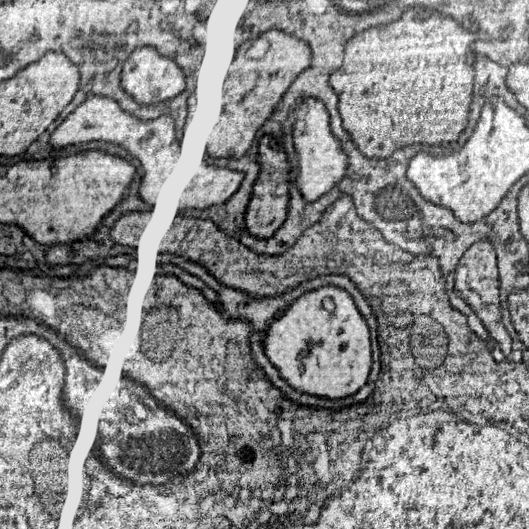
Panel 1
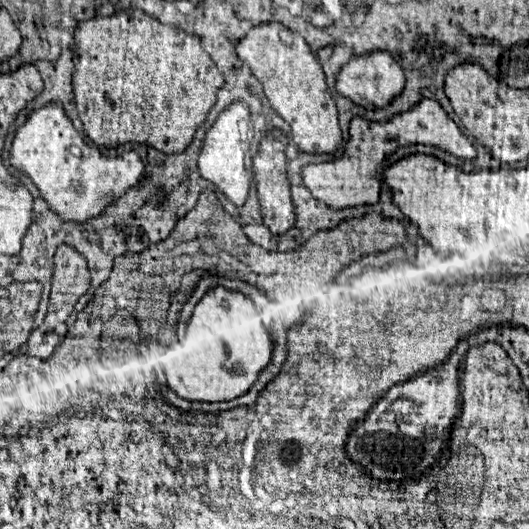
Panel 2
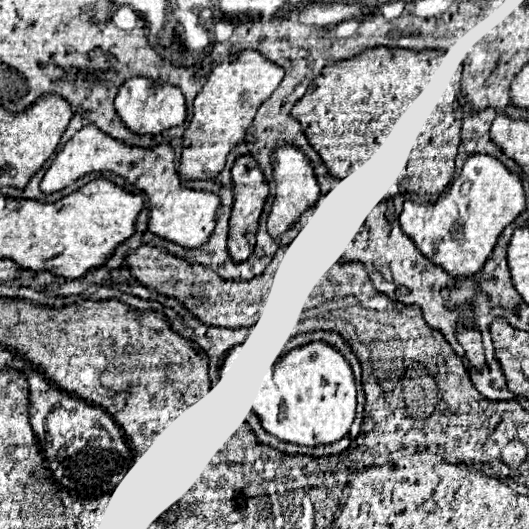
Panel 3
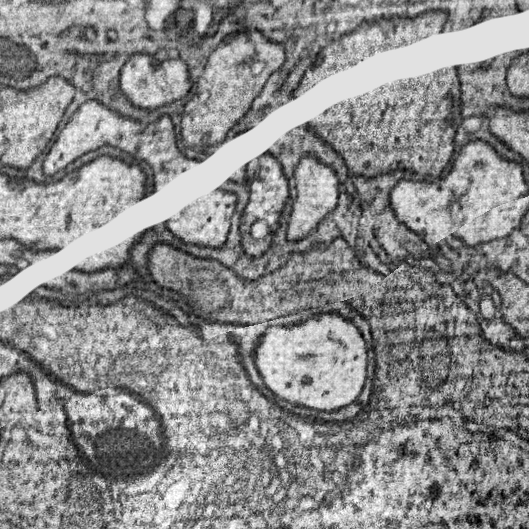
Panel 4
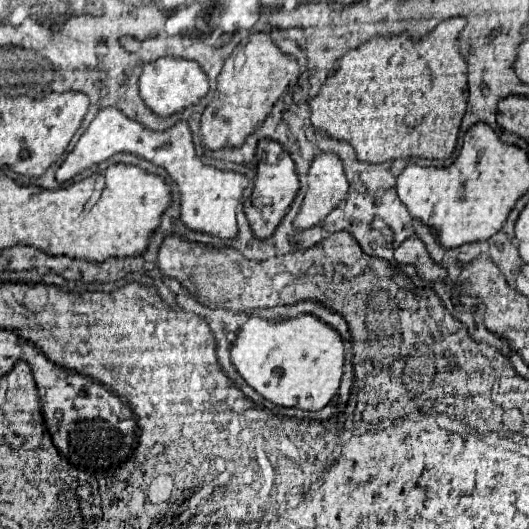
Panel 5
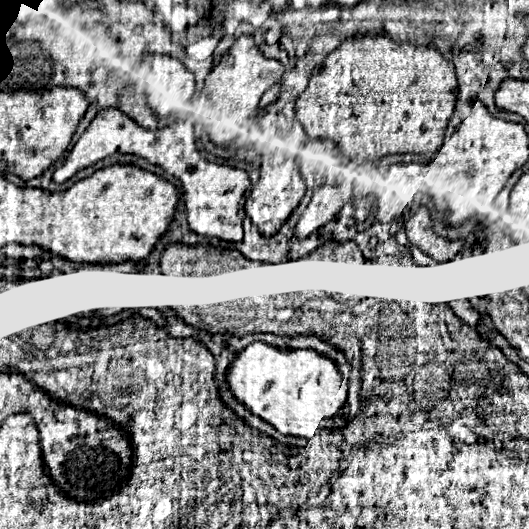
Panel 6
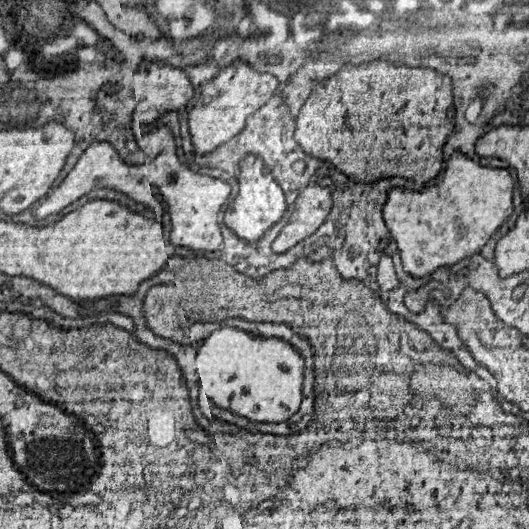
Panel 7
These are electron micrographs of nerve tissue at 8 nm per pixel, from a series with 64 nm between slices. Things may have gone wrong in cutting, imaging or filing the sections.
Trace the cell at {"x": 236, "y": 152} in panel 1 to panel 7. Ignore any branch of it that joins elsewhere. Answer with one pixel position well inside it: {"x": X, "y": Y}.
{"x": 239, "y": 91}

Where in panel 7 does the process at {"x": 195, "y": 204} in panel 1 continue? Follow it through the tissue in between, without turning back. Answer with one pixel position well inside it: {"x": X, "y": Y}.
{"x": 193, "y": 200}

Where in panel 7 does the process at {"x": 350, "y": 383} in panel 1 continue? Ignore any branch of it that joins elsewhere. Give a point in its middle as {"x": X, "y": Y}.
{"x": 261, "y": 379}

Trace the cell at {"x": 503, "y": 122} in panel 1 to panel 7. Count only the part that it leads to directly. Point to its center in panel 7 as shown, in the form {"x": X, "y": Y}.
{"x": 449, "y": 222}

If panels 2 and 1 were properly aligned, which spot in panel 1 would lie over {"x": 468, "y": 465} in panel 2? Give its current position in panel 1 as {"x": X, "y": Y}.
{"x": 47, "y": 461}

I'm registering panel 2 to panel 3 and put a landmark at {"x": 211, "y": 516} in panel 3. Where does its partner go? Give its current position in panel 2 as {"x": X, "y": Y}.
{"x": 323, "y": 468}

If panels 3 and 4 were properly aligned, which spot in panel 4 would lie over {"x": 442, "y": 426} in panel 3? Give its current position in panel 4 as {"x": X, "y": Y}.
{"x": 458, "y": 384}

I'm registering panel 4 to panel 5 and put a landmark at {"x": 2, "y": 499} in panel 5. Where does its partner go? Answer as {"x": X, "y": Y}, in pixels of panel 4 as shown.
{"x": 20, "y": 506}

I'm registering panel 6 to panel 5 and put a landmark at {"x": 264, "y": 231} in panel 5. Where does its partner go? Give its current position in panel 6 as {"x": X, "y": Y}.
{"x": 264, "y": 230}

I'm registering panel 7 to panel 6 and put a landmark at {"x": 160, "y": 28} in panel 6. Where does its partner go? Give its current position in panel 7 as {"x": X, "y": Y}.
{"x": 157, "y": 33}

